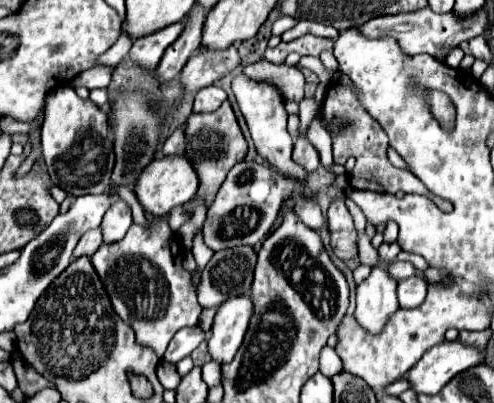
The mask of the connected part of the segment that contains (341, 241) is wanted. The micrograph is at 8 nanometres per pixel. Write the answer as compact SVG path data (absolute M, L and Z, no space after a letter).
M342 198L332 200L328 208L328 230L330 230L330 244L338 258L350 260L358 254L356 248L356 230L352 222L352 214L348 212Z

